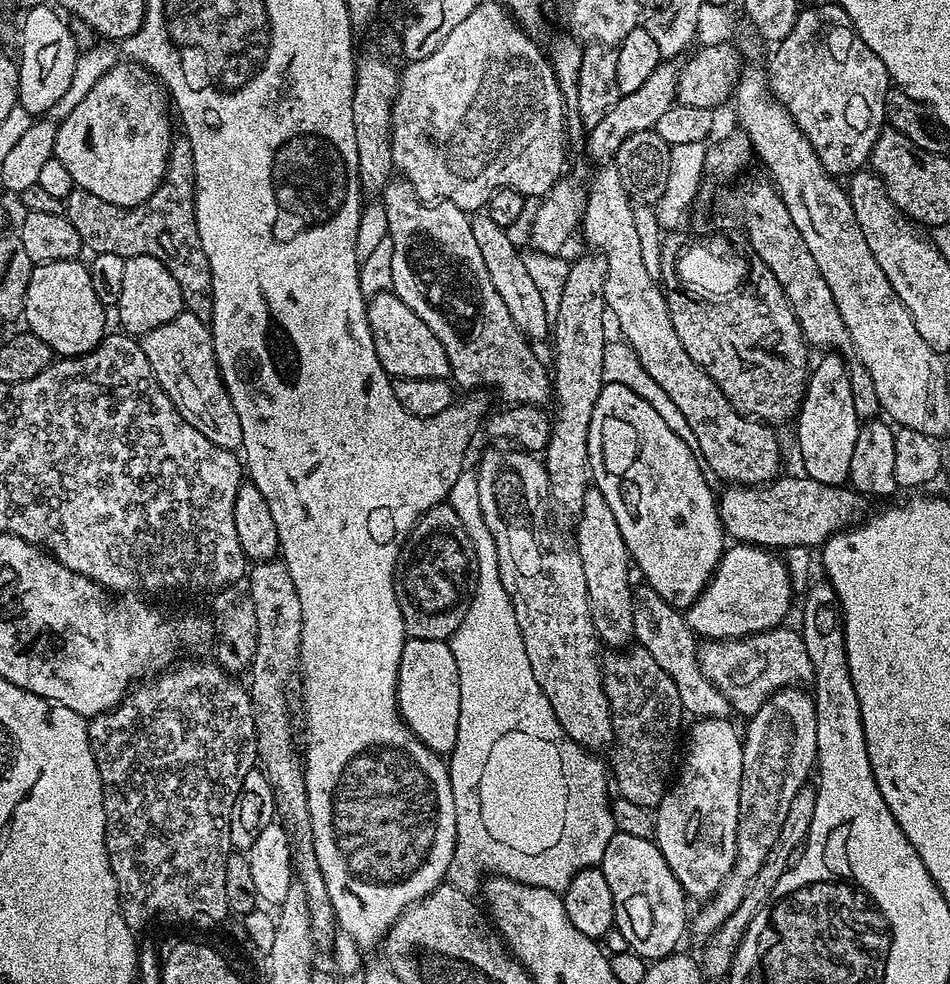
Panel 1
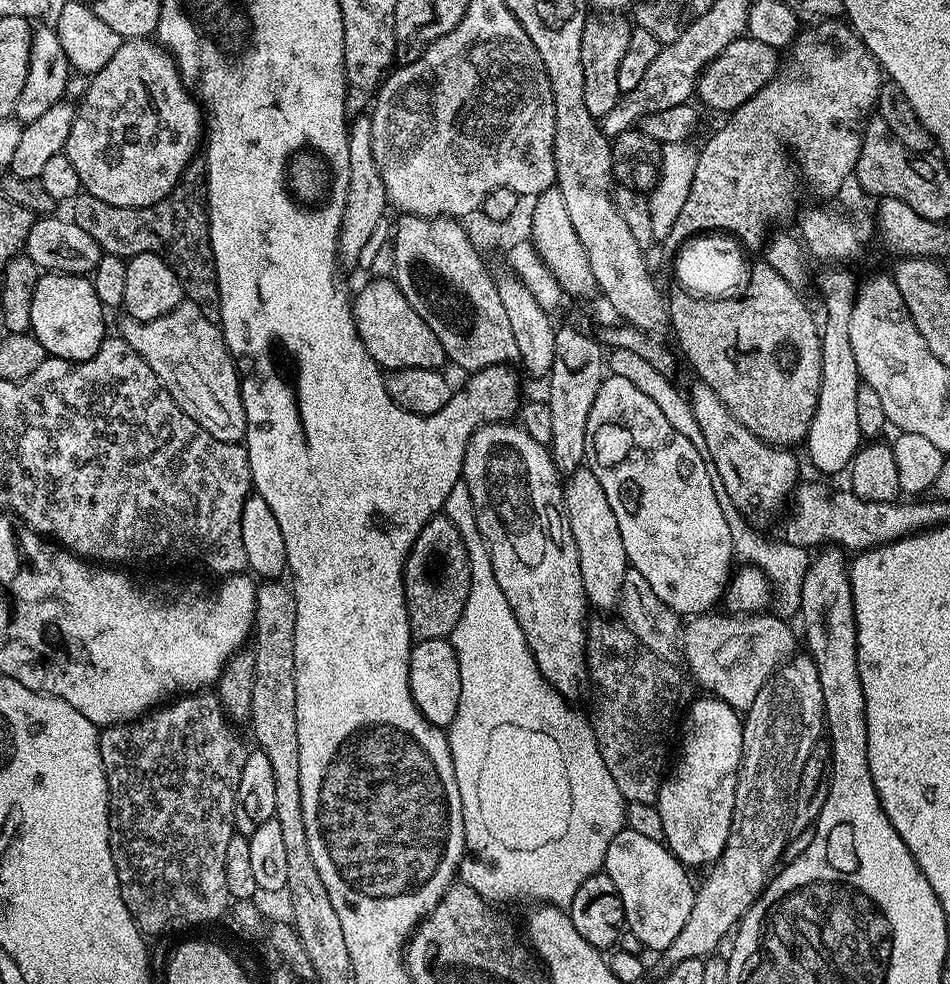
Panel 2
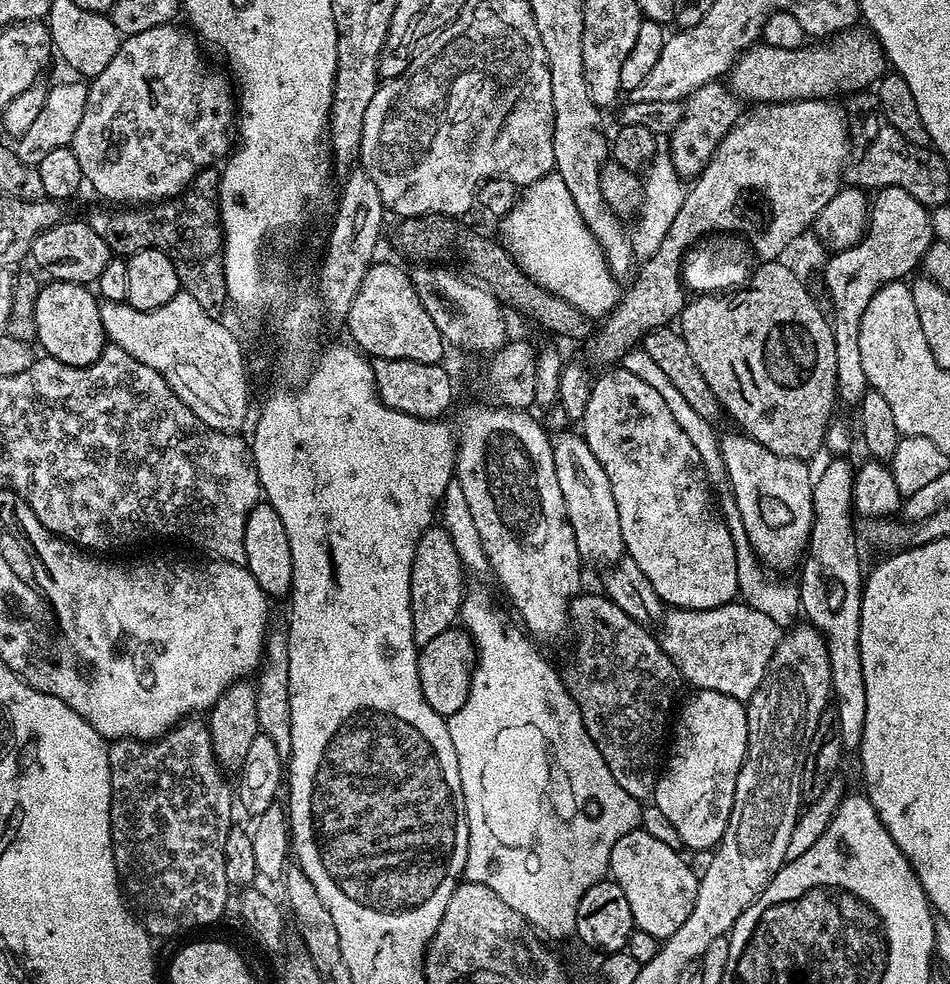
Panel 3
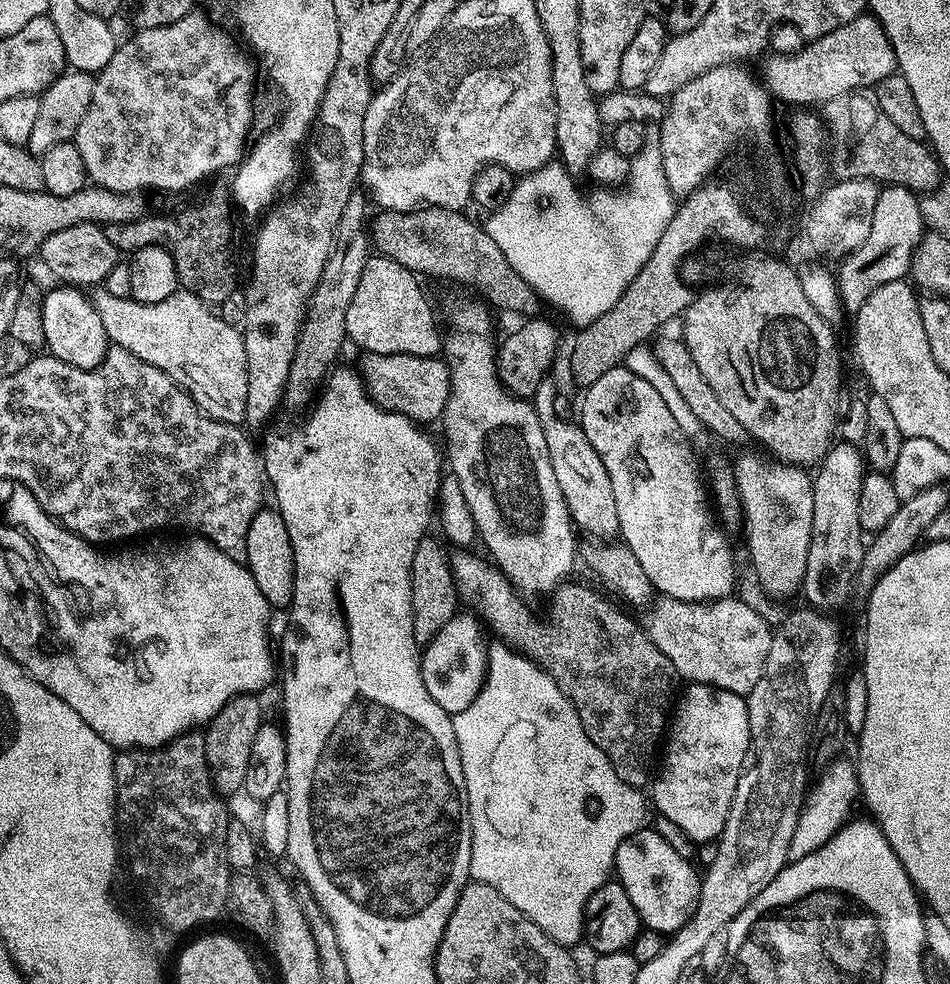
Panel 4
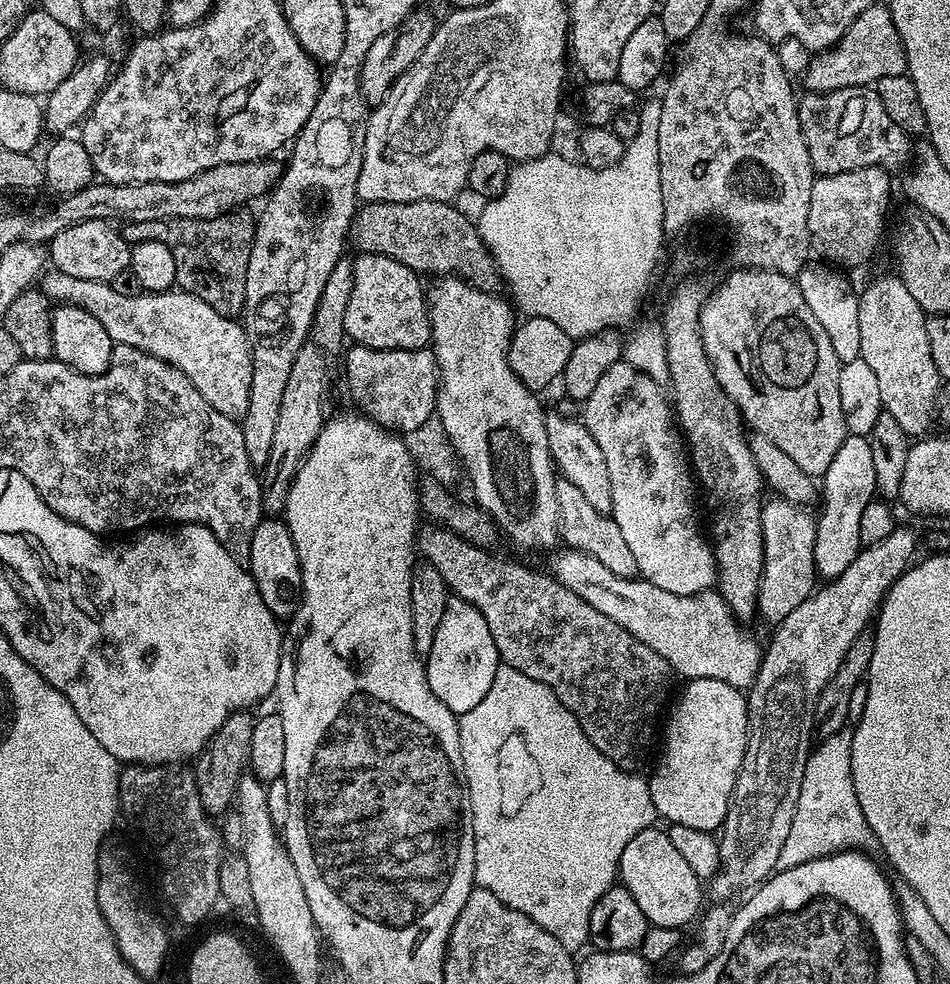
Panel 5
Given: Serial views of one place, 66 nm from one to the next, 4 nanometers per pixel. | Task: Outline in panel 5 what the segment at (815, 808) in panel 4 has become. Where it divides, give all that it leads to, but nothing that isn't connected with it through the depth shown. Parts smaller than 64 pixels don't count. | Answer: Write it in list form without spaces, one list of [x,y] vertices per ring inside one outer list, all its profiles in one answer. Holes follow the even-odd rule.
[[[851,731],[835,732],[824,736],[821,741],[821,744],[819,741],[808,753],[806,770],[802,774],[802,786],[798,790],[798,806],[794,806],[794,822],[790,822],[790,835],[787,836],[786,842],[782,842],[782,854],[778,854],[776,866],[780,870],[802,866],[802,862],[833,856],[835,852],[872,850],[868,848],[877,847],[876,836],[862,814],[862,806],[858,806],[858,794],[854,794],[854,778],[850,774]]]

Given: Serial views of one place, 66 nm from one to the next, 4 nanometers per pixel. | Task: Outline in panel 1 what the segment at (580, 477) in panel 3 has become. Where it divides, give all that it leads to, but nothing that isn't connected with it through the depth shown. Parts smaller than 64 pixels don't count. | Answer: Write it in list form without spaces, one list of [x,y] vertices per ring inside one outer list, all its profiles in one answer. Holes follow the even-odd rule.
[[[595,486],[589,487],[588,493],[585,494],[585,502],[580,515],[575,517],[574,524],[574,547],[582,558],[582,571],[586,574],[586,594],[590,602],[590,618],[594,622],[596,635],[605,649],[627,649],[634,640],[634,583],[632,584],[630,557],[626,542],[622,538],[622,530],[618,530],[618,521],[615,520],[606,498],[602,498]]]

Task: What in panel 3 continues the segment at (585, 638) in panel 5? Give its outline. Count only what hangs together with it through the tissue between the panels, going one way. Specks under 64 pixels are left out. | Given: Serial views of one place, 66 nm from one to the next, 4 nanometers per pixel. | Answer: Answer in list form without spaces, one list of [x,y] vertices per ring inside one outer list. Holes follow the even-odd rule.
[[[603,594],[584,595],[573,596],[572,603],[568,605],[570,628],[571,631],[576,631],[576,661],[568,669],[563,669],[562,679],[582,714],[582,722],[594,746],[598,746],[598,754],[602,754],[606,766],[610,766],[614,782],[618,782],[618,786],[622,786],[626,794],[644,802],[656,789],[658,765],[662,760],[660,743],[663,740],[665,743],[670,717],[674,712],[672,699],[676,696],[676,687],[682,684],[682,677],[674,662],[670,662],[670,658],[662,650],[659,639],[653,633],[651,636],[648,633],[651,631],[645,625],[618,610],[618,606],[614,606],[614,602]]]

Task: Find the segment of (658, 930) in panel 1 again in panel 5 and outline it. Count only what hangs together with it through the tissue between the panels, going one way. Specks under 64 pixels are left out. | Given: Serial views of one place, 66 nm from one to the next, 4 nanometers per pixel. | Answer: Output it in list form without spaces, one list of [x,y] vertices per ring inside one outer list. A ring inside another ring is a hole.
[[[653,826],[642,830],[642,834],[634,834],[630,842],[626,842],[626,850],[622,850],[618,880],[638,902],[642,914],[646,914],[649,925],[683,929],[697,919],[700,908],[700,887],[702,881],[690,865],[682,859],[670,842],[667,831]]]

